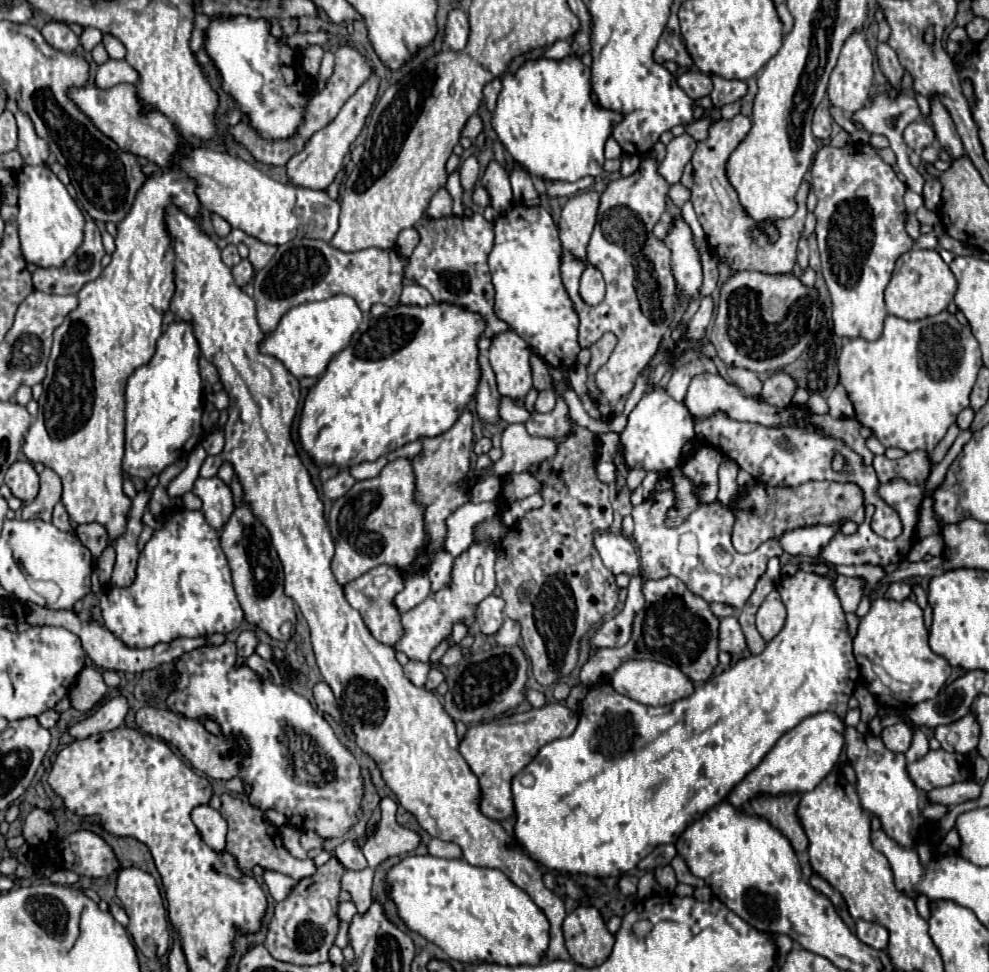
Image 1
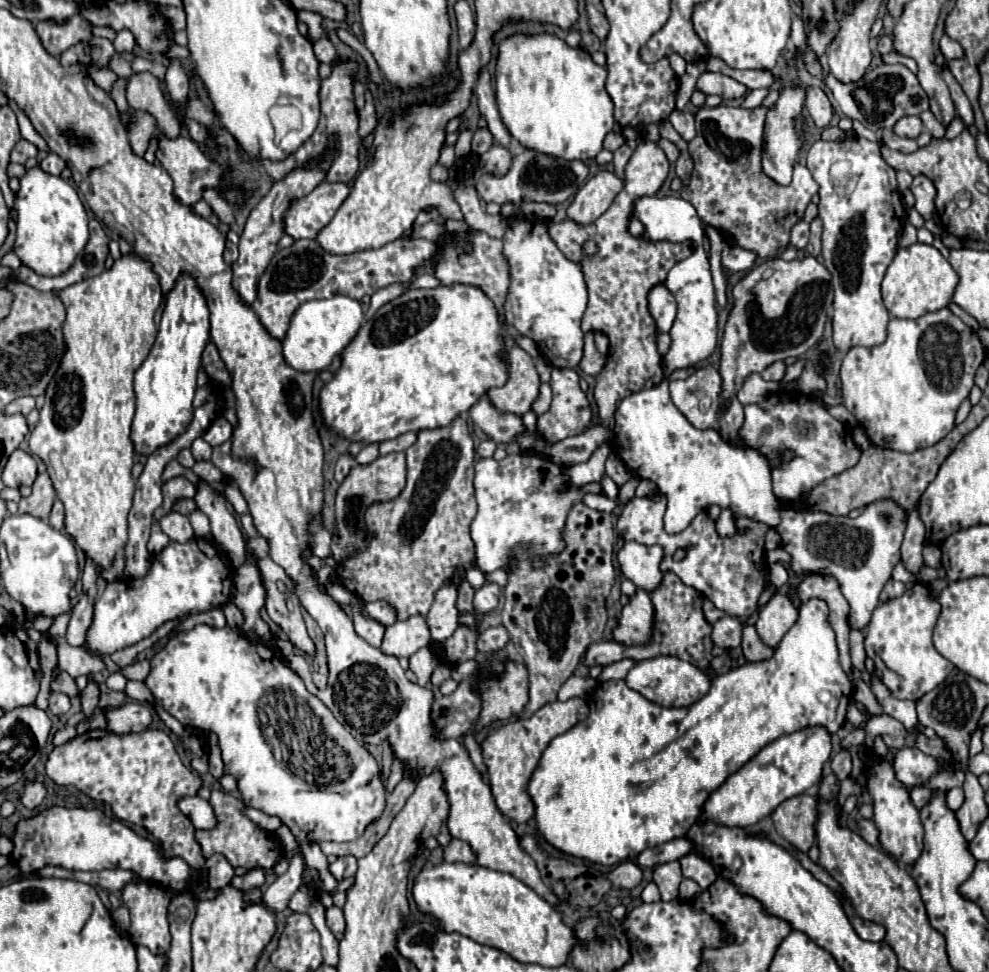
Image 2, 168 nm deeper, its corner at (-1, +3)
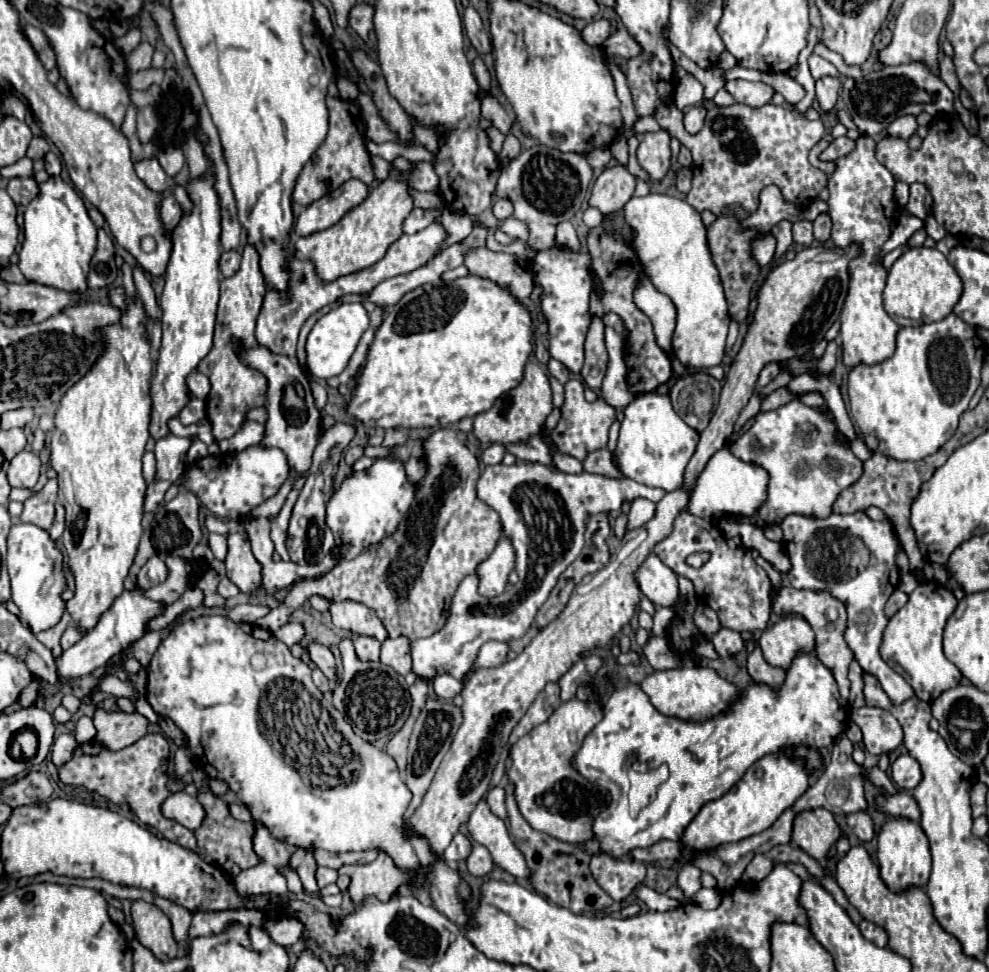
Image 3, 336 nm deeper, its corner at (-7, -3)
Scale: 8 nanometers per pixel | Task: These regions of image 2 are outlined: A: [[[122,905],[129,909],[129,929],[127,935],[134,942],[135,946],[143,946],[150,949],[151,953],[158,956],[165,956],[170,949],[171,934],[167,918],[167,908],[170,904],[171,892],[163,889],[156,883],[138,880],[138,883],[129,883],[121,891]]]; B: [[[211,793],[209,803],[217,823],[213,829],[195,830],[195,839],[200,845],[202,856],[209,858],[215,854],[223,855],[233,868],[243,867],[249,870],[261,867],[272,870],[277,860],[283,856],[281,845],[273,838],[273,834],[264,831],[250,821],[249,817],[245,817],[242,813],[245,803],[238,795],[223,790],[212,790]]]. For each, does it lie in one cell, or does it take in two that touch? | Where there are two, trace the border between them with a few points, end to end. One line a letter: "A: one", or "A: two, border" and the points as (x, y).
A: one
B: one

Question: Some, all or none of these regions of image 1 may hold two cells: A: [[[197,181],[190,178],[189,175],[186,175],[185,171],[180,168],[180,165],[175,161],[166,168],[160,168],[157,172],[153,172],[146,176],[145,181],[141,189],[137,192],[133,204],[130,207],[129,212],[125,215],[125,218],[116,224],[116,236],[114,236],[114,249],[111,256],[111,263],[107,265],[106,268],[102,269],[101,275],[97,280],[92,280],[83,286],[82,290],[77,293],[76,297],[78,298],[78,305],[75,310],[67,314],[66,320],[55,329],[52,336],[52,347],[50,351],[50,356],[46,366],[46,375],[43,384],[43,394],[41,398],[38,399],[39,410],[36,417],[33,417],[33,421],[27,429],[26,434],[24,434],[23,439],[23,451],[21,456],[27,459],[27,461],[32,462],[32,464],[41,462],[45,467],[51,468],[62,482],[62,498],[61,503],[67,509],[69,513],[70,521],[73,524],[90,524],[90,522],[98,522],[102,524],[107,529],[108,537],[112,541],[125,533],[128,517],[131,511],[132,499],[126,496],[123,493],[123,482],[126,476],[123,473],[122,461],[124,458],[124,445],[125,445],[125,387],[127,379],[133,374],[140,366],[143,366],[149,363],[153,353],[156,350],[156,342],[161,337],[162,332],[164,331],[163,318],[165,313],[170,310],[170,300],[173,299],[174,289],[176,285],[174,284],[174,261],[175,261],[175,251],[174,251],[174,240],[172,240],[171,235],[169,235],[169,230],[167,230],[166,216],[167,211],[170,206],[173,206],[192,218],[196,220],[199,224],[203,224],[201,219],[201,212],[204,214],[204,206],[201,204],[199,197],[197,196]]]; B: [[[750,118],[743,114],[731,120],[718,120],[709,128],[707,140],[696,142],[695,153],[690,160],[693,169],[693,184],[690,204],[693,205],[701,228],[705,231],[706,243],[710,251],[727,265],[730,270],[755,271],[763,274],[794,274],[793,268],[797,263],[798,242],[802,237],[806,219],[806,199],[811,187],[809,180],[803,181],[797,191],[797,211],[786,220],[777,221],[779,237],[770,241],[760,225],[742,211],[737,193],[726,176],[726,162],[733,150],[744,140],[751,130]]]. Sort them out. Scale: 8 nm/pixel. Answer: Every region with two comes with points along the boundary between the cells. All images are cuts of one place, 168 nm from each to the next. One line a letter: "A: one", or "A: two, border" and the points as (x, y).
A: one
B: one

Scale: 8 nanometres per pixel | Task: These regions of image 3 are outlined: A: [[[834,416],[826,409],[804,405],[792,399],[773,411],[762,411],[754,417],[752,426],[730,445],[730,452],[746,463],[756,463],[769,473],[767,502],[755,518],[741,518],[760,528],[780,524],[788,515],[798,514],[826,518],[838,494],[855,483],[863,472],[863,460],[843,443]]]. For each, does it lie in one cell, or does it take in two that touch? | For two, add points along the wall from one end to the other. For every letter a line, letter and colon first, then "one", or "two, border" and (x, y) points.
A: one

